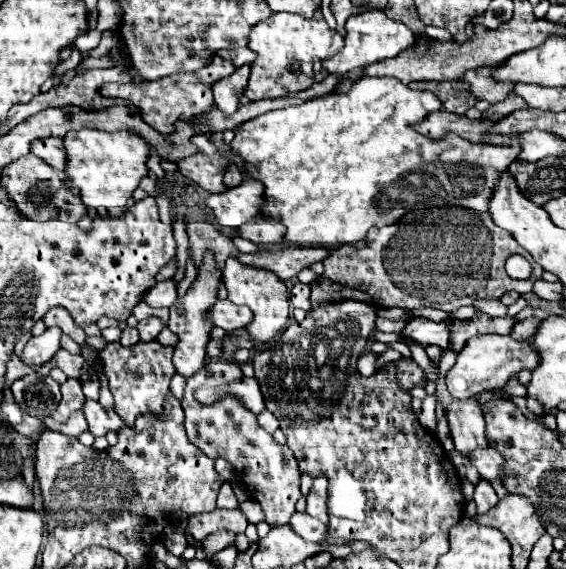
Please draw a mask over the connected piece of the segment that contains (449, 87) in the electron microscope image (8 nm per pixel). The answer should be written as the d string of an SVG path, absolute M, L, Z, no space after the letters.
M462 81L458 83L414 83L414 89L422 89L422 91L432 91L440 101L442 101L442 109L452 111L452 113L466 113L466 109L474 107L476 99L468 95L466 85Z

